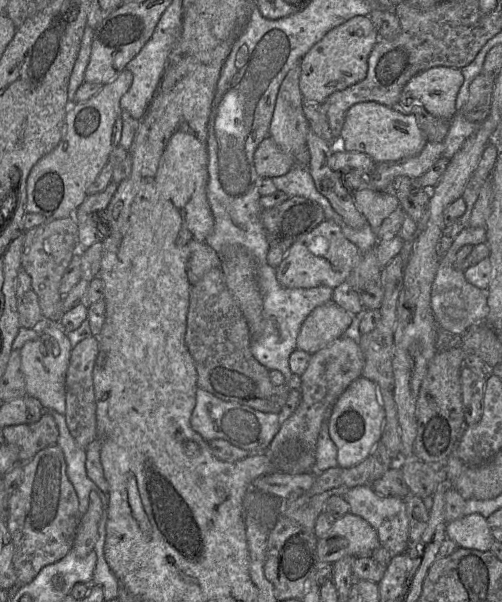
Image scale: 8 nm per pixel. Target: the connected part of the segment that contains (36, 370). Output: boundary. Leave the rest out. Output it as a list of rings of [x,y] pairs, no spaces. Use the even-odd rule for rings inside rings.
[[[43,318],[43,324],[38,328],[38,336],[26,342],[20,350],[21,370],[24,375],[27,394],[39,400],[45,410],[54,410],[64,416],[66,412],[66,375],[72,347],[67,333],[58,322],[48,322]]]

